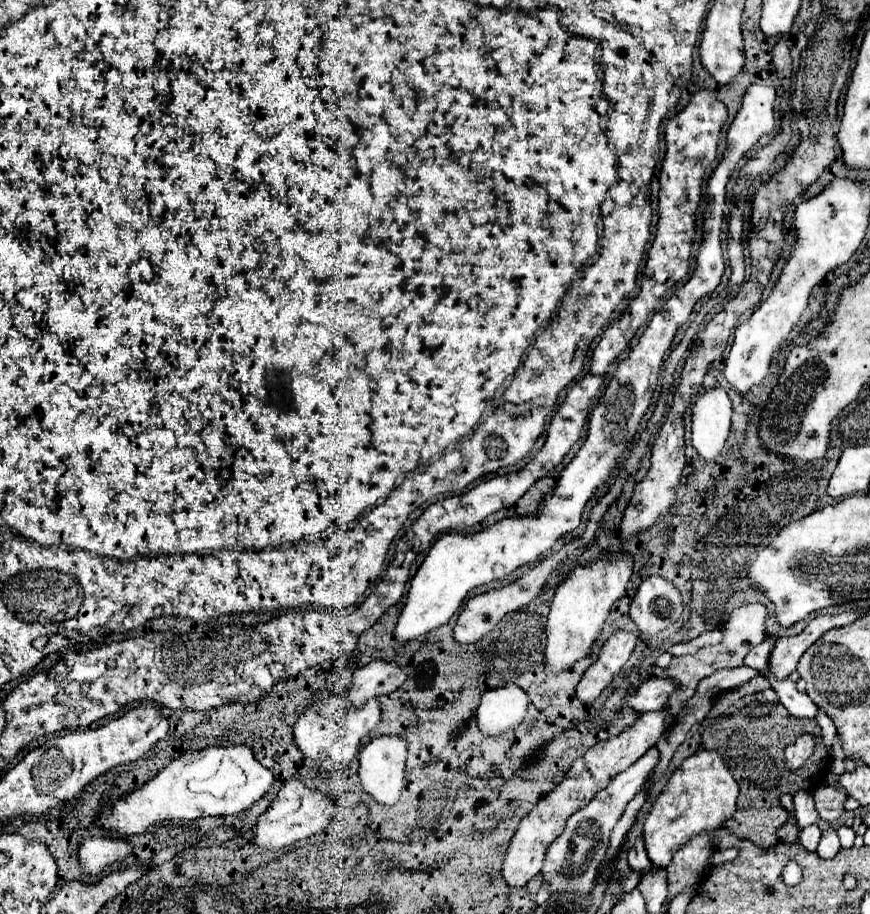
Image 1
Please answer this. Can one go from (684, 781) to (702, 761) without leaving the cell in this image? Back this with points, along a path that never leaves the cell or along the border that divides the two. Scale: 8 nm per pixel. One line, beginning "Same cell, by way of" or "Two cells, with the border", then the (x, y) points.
Same cell, by way of (694, 772)

